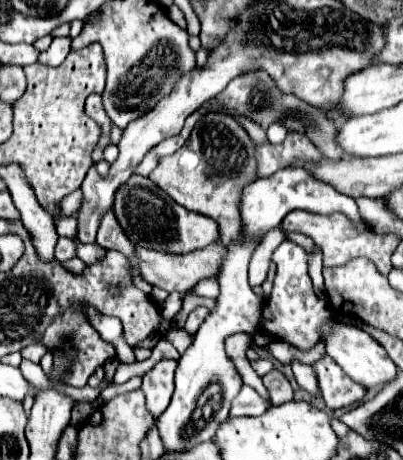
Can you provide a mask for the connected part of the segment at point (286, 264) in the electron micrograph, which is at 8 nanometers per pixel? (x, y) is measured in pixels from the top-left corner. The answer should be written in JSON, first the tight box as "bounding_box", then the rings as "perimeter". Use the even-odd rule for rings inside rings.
{"bounding_box":[260,239,330,349],"perimeter":[[[284,239],[280,247],[274,251],[272,261],[276,263],[278,269],[276,269],[274,289],[270,299],[266,299],[266,305],[262,309],[262,323],[260,323],[260,331],[266,331],[290,345],[296,345],[298,349],[314,347],[320,341],[318,327],[326,317],[330,317],[328,303],[318,299],[312,289],[312,281],[306,269],[306,259],[308,259],[306,251],[300,245],[292,243],[290,239]]]}

